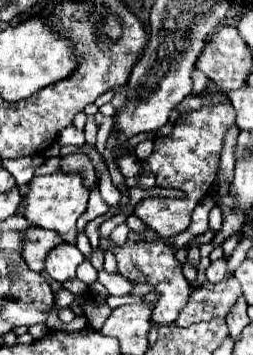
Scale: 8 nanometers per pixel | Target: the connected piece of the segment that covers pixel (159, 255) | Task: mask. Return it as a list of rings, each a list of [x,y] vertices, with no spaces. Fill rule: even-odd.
[[[145,230],[141,232],[149,242],[141,242],[141,244],[131,244],[127,242],[123,248],[113,248],[109,244],[109,238],[107,240],[101,240],[101,248],[107,250],[111,248],[113,254],[117,256],[117,268],[119,268],[119,274],[125,276],[127,280],[131,280],[133,284],[149,284],[155,292],[159,292],[161,296],[157,298],[155,302],[155,310],[153,310],[153,324],[155,326],[169,326],[169,324],[175,324],[177,316],[179,316],[179,308],[183,308],[183,304],[187,302],[187,296],[191,294],[191,288],[181,272],[181,264],[177,262],[175,258],[175,250],[159,240],[153,240],[157,238],[157,232],[153,230]]]

